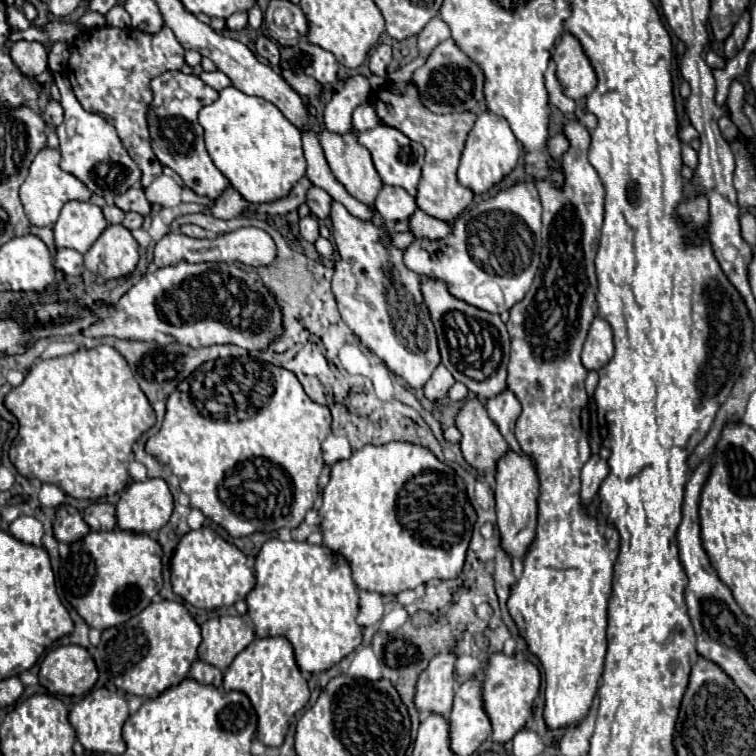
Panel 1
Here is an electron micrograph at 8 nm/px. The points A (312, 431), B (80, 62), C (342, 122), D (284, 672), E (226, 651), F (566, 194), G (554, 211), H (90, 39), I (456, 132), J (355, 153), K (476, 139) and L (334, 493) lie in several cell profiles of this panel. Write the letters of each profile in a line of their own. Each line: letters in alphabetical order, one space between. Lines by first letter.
A
B H
C
D
E
F G
I
J
K
L

